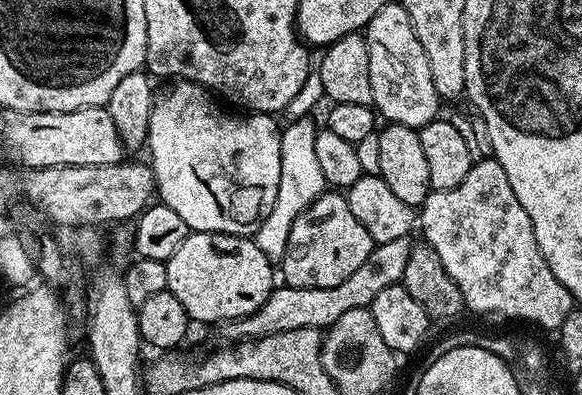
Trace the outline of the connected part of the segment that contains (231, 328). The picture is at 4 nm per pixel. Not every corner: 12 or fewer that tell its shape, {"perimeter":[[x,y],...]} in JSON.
{"perimeter":[[411,238],[375,244],[339,285],[277,286],[225,340],[327,329],[403,280]]}

